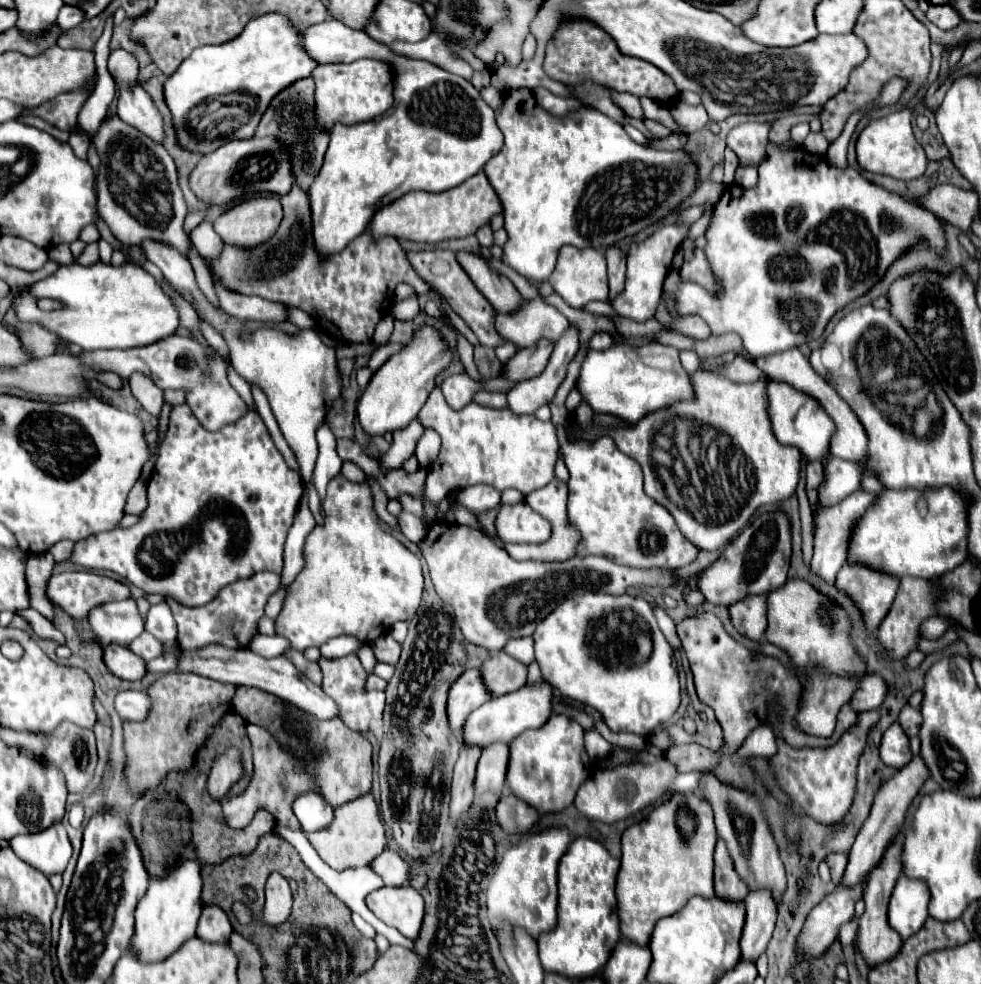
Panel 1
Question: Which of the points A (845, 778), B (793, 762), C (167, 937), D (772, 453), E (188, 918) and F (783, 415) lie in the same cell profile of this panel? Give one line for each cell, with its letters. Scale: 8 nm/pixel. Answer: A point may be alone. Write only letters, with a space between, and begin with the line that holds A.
A B
C E
D
F

